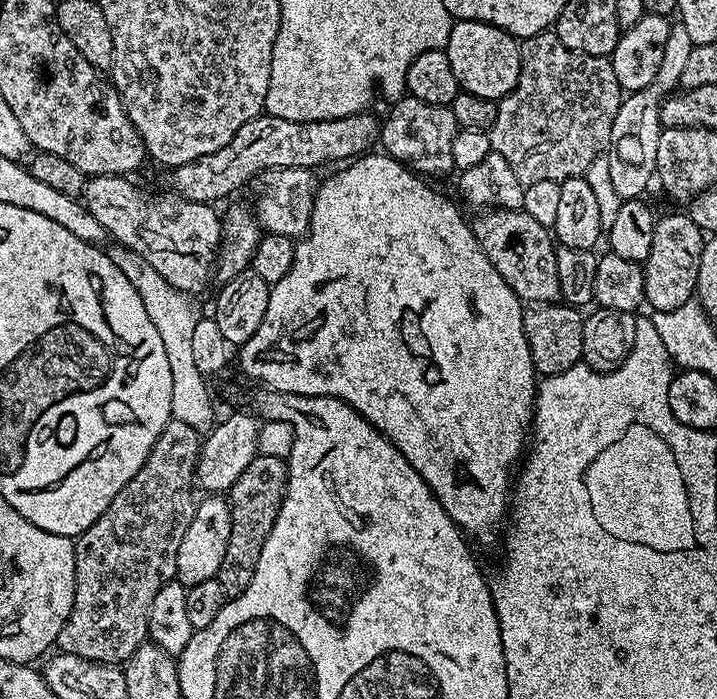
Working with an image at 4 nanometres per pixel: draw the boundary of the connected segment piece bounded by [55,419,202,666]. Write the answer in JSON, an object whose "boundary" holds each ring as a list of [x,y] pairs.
{"boundary":[[[174,419],[169,420],[162,430],[158,442],[154,442],[142,470],[138,470],[138,474],[134,474],[134,478],[130,478],[130,482],[126,482],[126,486],[122,486],[122,490],[112,499],[110,506],[106,506],[104,513],[80,536],[75,537],[75,546],[80,549],[80,592],[74,590],[73,609],[70,610],[70,616],[66,618],[61,633],[58,634],[55,647],[59,651],[74,654],[78,658],[86,658],[90,662],[120,666],[131,658],[134,650],[138,650],[138,646],[142,646],[148,640],[148,619],[150,618],[148,604],[153,605],[154,598],[158,595],[156,588],[162,590],[162,586],[166,586],[175,577],[178,546],[182,546],[182,538],[186,535],[186,526],[190,526],[190,522],[196,513],[198,500],[197,497],[192,497],[191,488],[192,484],[194,488],[194,477],[197,475],[196,463],[200,460],[201,443],[201,433],[197,432],[194,426],[187,426],[186,422],[178,422]]]}

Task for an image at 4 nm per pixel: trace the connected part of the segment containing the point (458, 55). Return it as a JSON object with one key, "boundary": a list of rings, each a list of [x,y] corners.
{"boundary":[[[456,20],[450,30],[446,51],[454,78],[458,78],[463,91],[498,102],[514,90],[520,73],[520,46],[517,37],[509,32],[477,20]]]}

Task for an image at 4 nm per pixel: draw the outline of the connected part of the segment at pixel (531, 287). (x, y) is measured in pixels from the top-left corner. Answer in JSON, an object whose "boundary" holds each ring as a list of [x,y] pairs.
{"boundary":[[[494,208],[471,217],[472,233],[506,286],[528,304],[553,303],[560,297],[556,242],[551,231],[515,208]]]}

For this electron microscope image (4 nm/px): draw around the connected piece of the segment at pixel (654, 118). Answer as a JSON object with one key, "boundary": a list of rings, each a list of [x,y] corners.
{"boundary":[[[679,22],[672,24],[670,38],[666,38],[666,50],[662,53],[662,63],[654,82],[640,92],[629,92],[621,99],[618,114],[614,114],[614,130],[610,130],[610,142],[606,153],[608,160],[608,180],[621,201],[643,197],[648,183],[656,176],[655,158],[658,156],[660,136],[660,104],[665,96],[673,95],[680,88],[682,73],[686,67],[693,44],[686,26]]]}

